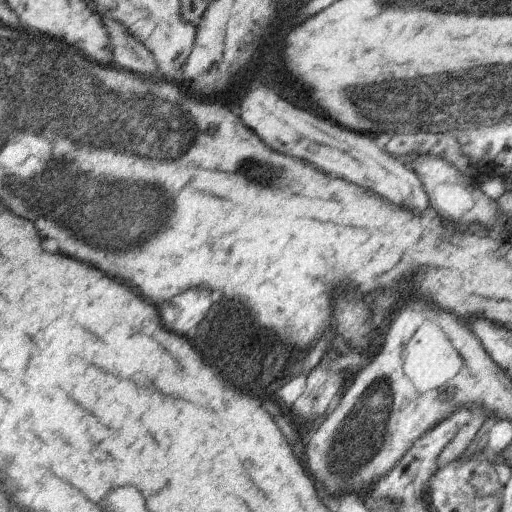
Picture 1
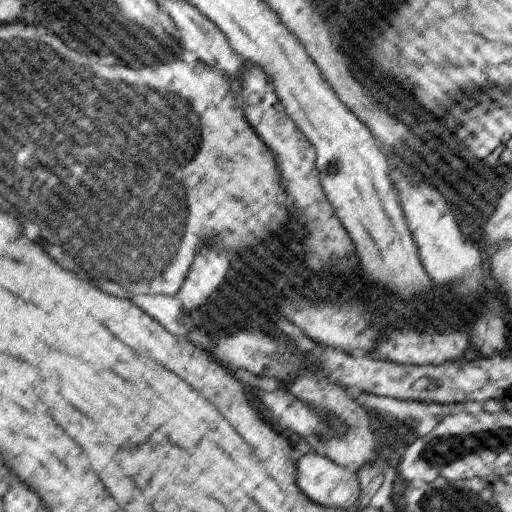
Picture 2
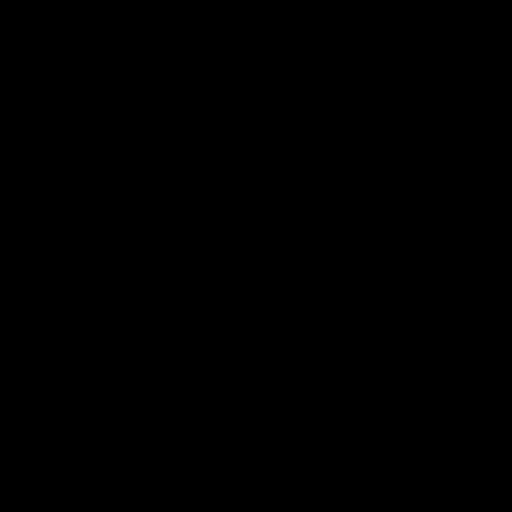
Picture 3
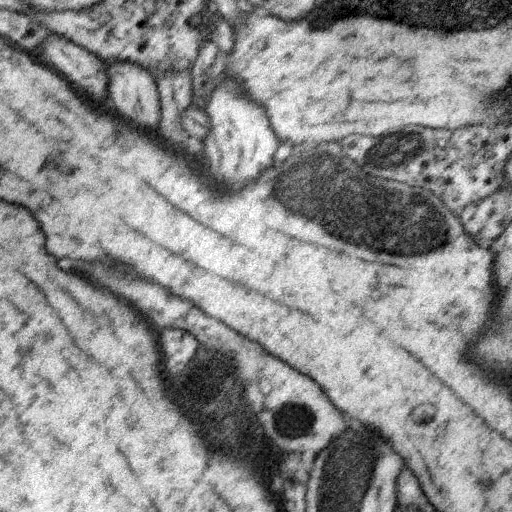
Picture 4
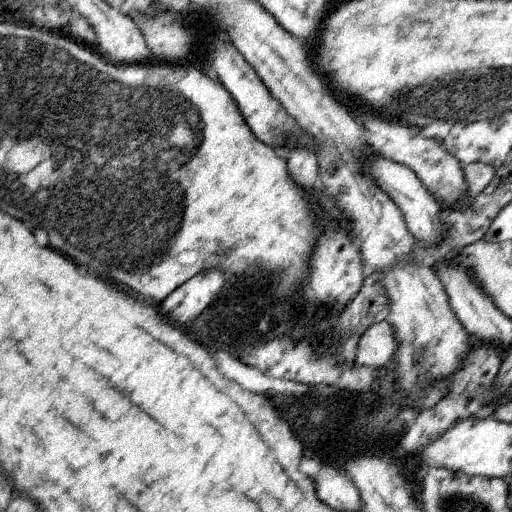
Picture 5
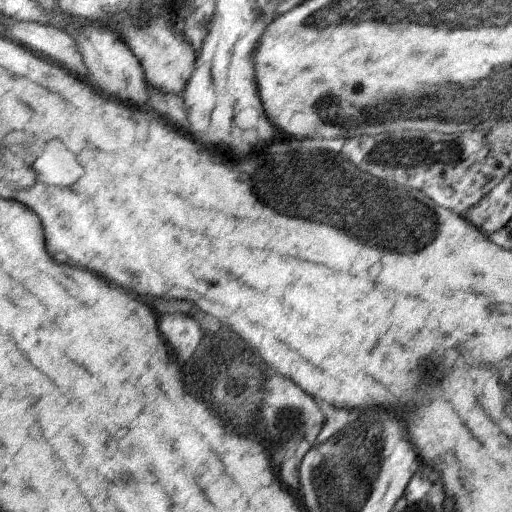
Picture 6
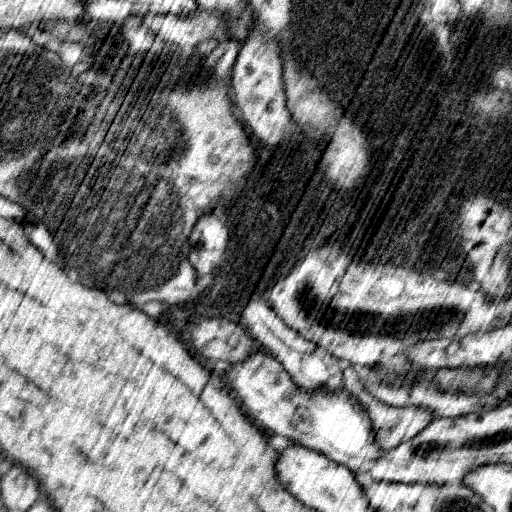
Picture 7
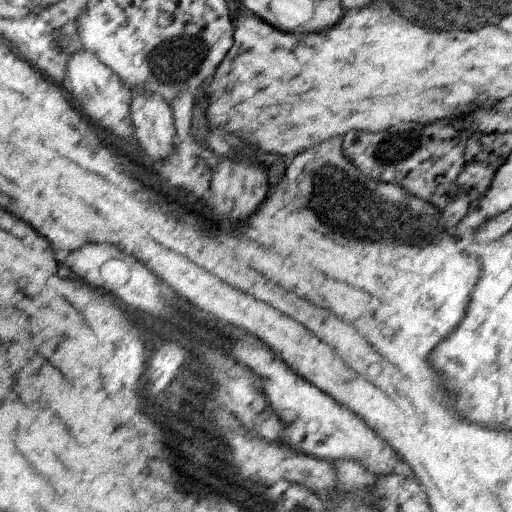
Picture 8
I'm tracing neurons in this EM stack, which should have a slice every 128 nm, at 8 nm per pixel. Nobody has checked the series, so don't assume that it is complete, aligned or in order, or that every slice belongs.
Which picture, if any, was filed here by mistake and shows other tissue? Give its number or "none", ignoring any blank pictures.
none

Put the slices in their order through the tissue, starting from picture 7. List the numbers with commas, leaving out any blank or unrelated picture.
7, 2, 5, 1, 6, 4, 8

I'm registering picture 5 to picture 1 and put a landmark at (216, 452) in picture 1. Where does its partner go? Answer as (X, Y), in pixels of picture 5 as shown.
(216, 452)

